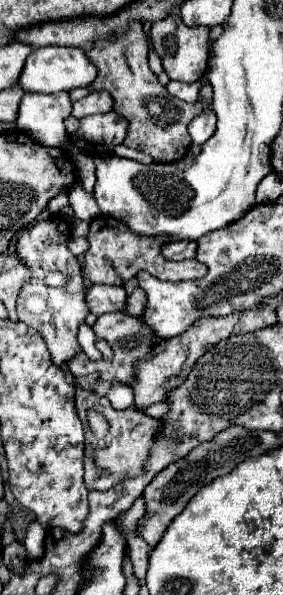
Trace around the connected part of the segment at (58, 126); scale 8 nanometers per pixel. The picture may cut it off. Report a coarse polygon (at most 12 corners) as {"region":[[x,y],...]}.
{"region":[[67,92],[31,94],[19,104],[17,128],[43,146],[61,148]]}

